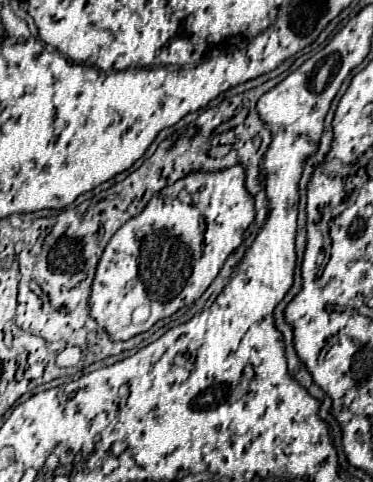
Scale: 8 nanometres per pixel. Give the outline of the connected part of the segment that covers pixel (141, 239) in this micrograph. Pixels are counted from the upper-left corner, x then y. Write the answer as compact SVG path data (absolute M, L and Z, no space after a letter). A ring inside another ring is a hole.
M237 163L223 171L193 171L173 185L157 191L145 209L131 217L107 243L89 297L89 315L97 325L111 335L113 341L127 341L147 329L159 319L171 317L177 309L191 305L203 295L211 281L219 275L225 259L245 241L245 231L255 221L253 199L245 187L245 167Z

